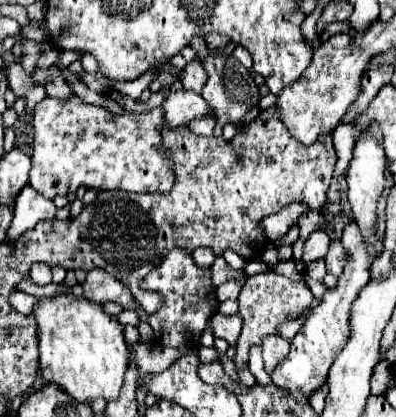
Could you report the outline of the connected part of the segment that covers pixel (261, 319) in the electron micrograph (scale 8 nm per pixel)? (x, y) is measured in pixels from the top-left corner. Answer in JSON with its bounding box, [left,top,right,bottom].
[236,272,314,362]

